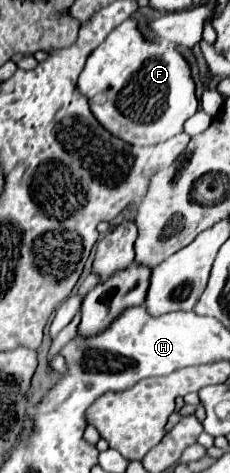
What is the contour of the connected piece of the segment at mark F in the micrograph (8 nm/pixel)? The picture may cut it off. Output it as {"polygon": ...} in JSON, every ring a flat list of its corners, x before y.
{"polygon":[[133,17,119,23,87,57,77,87,89,99,97,121,131,145,155,145,183,133,185,121,197,111,189,63,175,47,147,41]]}

